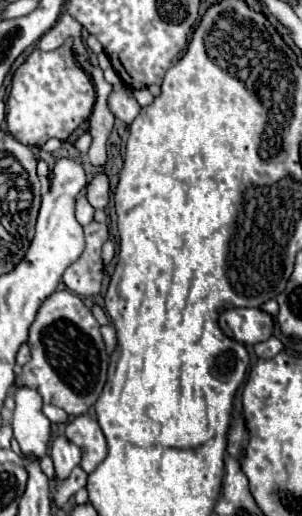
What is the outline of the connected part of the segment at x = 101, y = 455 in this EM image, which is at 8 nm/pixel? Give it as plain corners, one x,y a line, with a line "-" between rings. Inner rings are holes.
91,414
73,418
65,428
65,438
81,448
81,452
83,452
81,468
87,474
91,474
107,456
105,436
103,436
97,420

